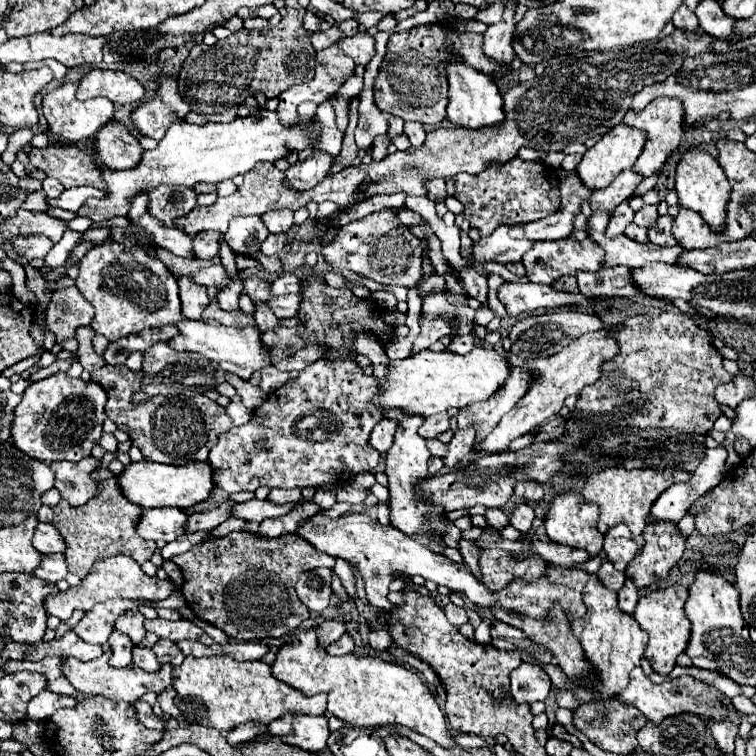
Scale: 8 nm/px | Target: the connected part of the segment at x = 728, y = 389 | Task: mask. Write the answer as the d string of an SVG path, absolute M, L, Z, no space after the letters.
M739 372L733 382L717 386L715 400L719 404L729 406L729 408L735 410L737 408L737 402L749 398L749 394L753 394L753 378L749 378L745 372Z

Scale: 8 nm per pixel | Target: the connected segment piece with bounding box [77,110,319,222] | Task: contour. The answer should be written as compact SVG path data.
M263 110L261 118L235 118L229 124L209 122L205 126L193 126L177 122L169 128L165 138L161 138L153 150L145 150L145 154L141 154L141 162L133 170L103 170L105 198L85 200L77 214L93 222L107 222L115 216L127 216L133 194L151 192L161 184L187 188L193 188L199 182L217 184L221 180L233 178L235 174L249 172L257 162L275 162L277 158L285 158L287 146L295 150L311 148L317 138L319 126L315 124L315 120L313 134L309 138L301 132L299 122L291 128L283 128L277 120L277 114L269 110Z

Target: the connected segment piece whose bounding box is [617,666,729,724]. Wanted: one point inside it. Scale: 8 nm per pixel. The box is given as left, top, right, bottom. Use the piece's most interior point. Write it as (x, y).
(657, 701)

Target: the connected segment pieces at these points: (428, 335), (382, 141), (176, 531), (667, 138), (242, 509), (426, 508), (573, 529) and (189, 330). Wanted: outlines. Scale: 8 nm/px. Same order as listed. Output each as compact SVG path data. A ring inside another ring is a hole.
M445 292L427 296L421 310L421 334L417 336L411 354L429 348L445 336L469 334L473 314L475 310L471 306L449 304Z
M386 134L376 136L371 144L371 158L373 160L383 160L387 156L387 146L391 144L388 136Z
M177 508L143 510L141 522L137 522L137 534L143 540L171 542L183 534L185 522L187 522L187 514Z
M655 98L641 112L627 110L625 122L631 124L631 126L637 126L637 128L647 130L647 144L645 144L641 156L637 158L635 166L633 166L635 172L639 172L641 176L651 176L651 174L655 174L667 162L667 158L679 146L679 140L683 136L683 128L681 128L683 120L685 120L685 110L683 110L681 102L677 102L677 98Z
M247 500L243 504L235 504L231 506L231 516L241 518L241 520L255 520L255 522L263 522L265 518L277 518L277 516L285 516L295 504L283 504L277 506L269 500Z
M389 410L385 412L387 418L395 418L399 420L399 428L395 432L395 442L387 452L385 458L385 474L389 478L389 522L393 528L401 530L407 536L443 536L443 524L447 522L447 514L445 510L441 510L441 506L431 506L425 502L425 498L415 490L417 484L421 484L423 480L427 480L429 472L427 472L427 460L429 460L429 450L425 446L425 440L417 434L417 428L423 424L425 418L421 416L409 416L403 414L401 410ZM435 518L439 518L435 522Z
M567 492L549 504L545 530L551 542L581 548L589 556L597 556L603 546L603 534L597 530L599 508L585 504L581 494Z
M181 320L177 322L177 334L169 340L169 346L179 352L199 352L227 372L237 374L241 380L249 380L255 370L261 370L269 364L269 350L261 342L261 332L257 328L233 328L219 322L203 320Z

